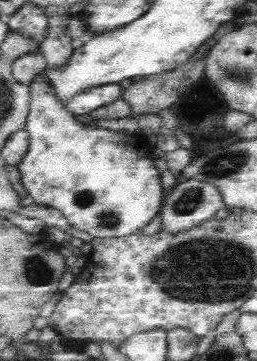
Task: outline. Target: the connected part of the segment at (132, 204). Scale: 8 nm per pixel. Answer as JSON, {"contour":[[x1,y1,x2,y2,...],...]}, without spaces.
{"contour":[[41,75,30,87,30,110,24,125,29,145,17,165,24,191,33,197,35,204,46,205,59,211,77,231,83,231,93,239,139,234,159,213,165,197,161,187,161,174,150,157,152,138,142,133,130,134,127,131,81,125,71,112,58,104,48,87,41,82]]}

